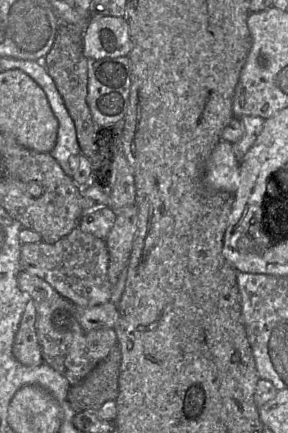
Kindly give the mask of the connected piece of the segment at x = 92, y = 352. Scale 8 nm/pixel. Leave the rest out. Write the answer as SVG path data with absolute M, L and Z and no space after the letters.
M21 271L17 277L20 290L35 304L36 330L44 362L64 376L70 385L82 381L117 345L114 328L85 330L76 319L76 305L61 296L48 282Z

